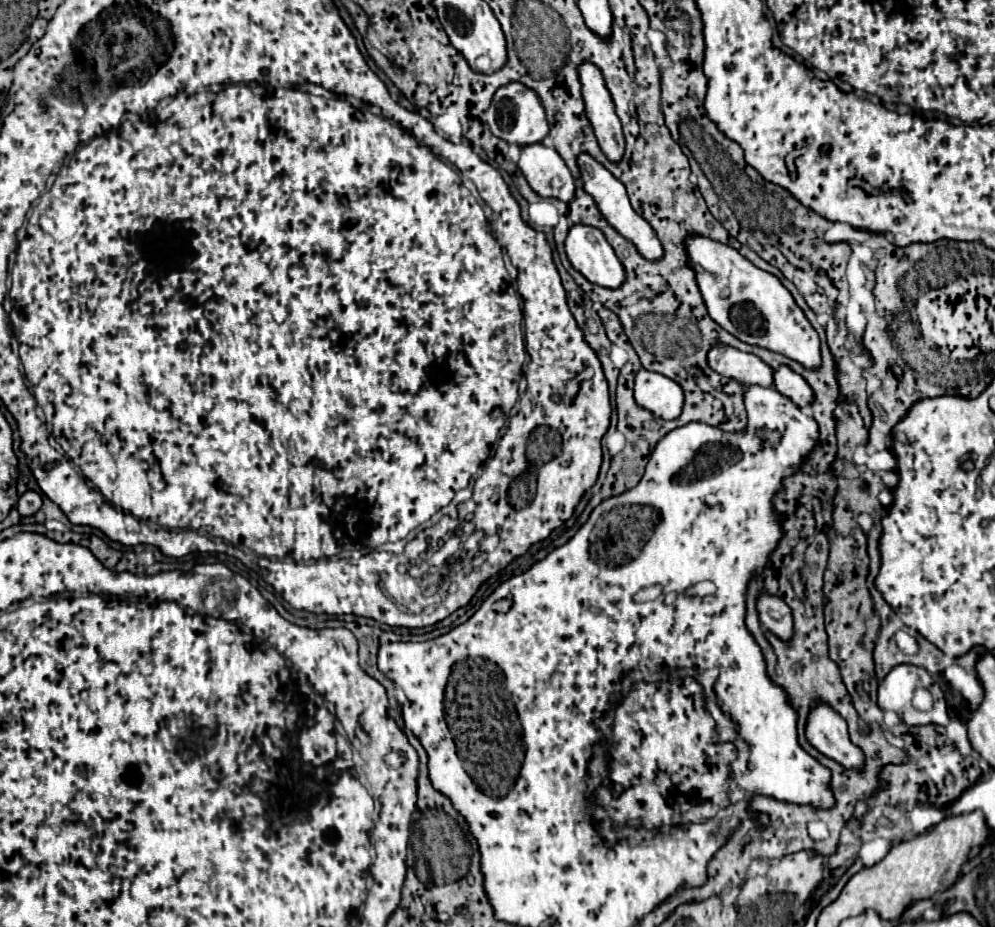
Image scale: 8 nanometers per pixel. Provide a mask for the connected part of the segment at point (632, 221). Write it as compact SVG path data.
M588 153L578 155L578 167L580 167L580 173L582 173L584 191L596 201L596 205L598 205L600 213L604 215L604 219L606 219L622 237L626 237L628 241L632 241L642 257L646 257L648 261L660 259L662 253L664 253L664 251L662 251L662 245L660 245L660 241L658 241L654 229L632 209L624 185L622 185L602 163L598 163L598 161L596 161L592 155L588 155Z

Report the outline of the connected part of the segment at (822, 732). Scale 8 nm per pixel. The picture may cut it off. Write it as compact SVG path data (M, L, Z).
M816 701L810 707L804 731L814 749L846 769L860 769L864 765L864 753L848 739L846 721L828 703Z

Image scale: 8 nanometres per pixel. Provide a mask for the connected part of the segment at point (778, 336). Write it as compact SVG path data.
M686 235L684 249L690 269L696 273L700 295L710 317L744 343L782 353L804 367L820 365L820 339L786 287L770 273L752 265L734 247L702 235Z

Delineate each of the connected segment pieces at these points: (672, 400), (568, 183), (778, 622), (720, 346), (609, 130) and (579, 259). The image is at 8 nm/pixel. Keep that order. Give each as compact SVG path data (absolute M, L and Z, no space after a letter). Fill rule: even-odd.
M646 369L636 373L634 399L640 407L662 419L676 419L684 405L682 387L676 381Z
M530 143L530 147L520 147L518 167L526 177L528 185L540 197L556 197L560 201L574 199L574 189L576 189L574 179L562 157L556 153L556 149L544 147L542 143ZM552 177L562 179L560 189L552 189L550 185Z
M760 593L756 601L760 623L774 633L782 641L790 641L794 635L794 623L792 623L792 611L790 607L778 599L776 595Z
M716 343L714 347L710 347L708 365L716 373L736 379L744 385L772 385L772 367L768 367L760 357L738 351L724 343Z
M592 63L578 65L578 79L582 83L582 97L586 105L586 117L594 127L594 135L610 161L618 161L624 155L622 123L614 111L610 91L602 79L602 73Z
M572 225L566 237L566 255L576 271L600 287L620 287L624 267L600 229L590 225Z

